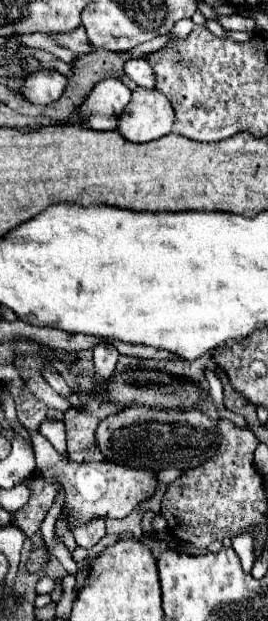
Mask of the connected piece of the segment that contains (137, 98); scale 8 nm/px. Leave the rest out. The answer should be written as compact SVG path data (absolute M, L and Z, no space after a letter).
M136 89L120 115L118 131L132 143L148 143L172 131L174 111L170 101L156 89Z

